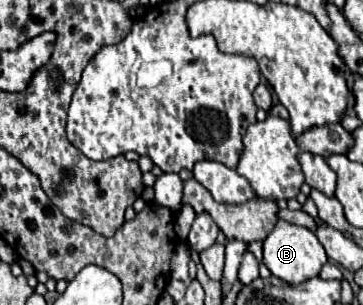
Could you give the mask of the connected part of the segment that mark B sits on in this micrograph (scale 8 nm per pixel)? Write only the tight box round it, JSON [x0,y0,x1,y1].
[263,219,327,285]

